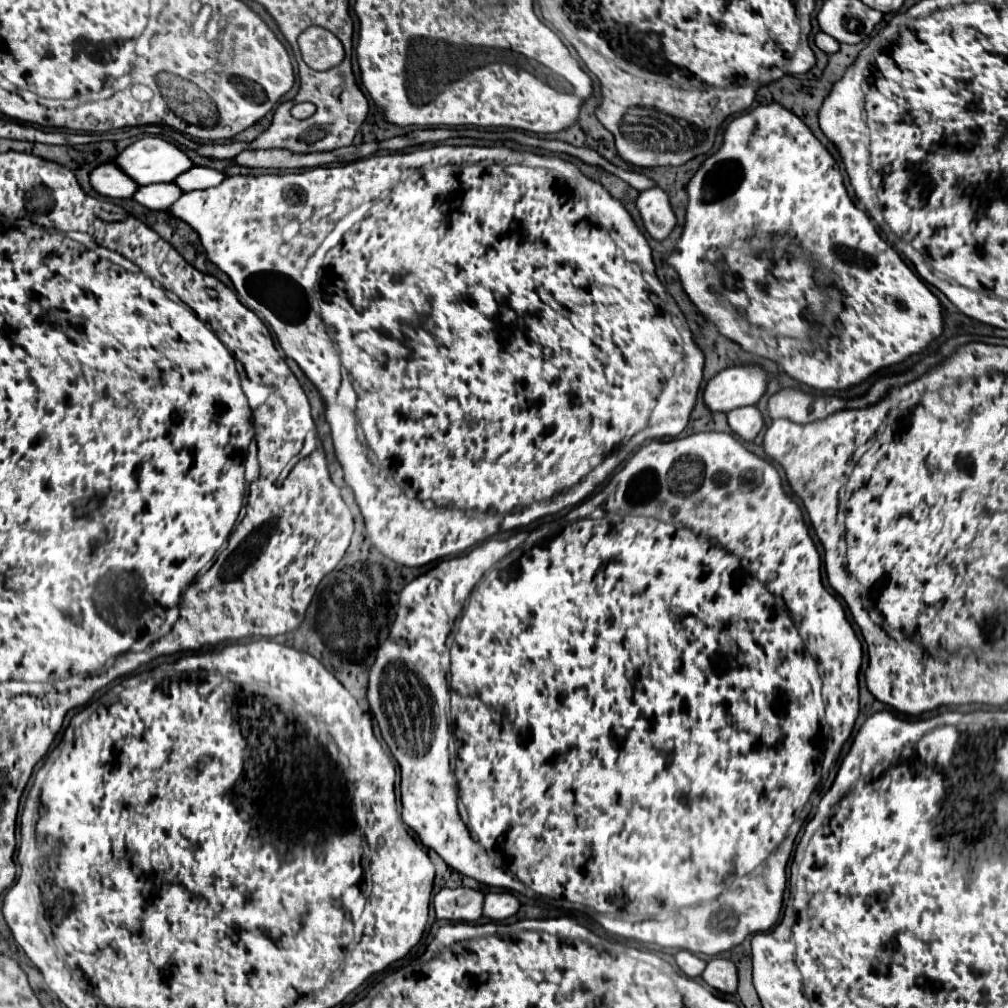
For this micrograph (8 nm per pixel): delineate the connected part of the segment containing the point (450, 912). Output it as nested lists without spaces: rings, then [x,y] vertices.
[[[469,887],[441,889],[433,899],[437,919],[465,923],[473,923],[481,917],[481,903],[485,903],[485,895]]]

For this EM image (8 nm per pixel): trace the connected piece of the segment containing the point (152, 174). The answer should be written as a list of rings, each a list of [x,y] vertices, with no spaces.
[[[143,137],[129,145],[115,163],[139,185],[173,183],[177,175],[189,171],[193,161],[173,143],[159,137]]]

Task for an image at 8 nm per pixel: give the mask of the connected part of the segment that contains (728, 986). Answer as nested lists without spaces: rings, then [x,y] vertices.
[[[715,957],[707,963],[703,975],[707,985],[713,989],[719,989],[723,993],[735,993],[737,991],[737,967],[731,959]]]

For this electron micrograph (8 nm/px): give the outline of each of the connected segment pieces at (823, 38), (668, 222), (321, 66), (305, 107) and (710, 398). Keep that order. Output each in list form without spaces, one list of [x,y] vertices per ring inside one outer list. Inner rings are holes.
[[[819,31],[817,35],[815,35],[815,45],[821,49],[821,51],[825,51],[825,53],[837,53],[839,51],[839,43],[831,37],[831,35],[825,35],[823,31]]]
[[[659,187],[641,191],[637,199],[637,207],[641,211],[645,229],[653,239],[663,241],[673,233],[677,225],[677,217],[669,207],[669,197],[665,195],[665,191],[661,191]]]
[[[323,27],[305,29],[299,35],[299,49],[303,61],[315,71],[327,71],[331,67],[337,67],[345,57],[341,41]]]
[[[297,103],[297,105],[293,105],[291,115],[293,115],[295,119],[307,119],[307,117],[311,117],[315,111],[317,111],[317,107],[315,107],[313,103]]]
[[[755,363],[733,365],[715,375],[705,387],[705,403],[711,411],[731,411],[745,405],[755,405],[767,391],[769,373]]]

